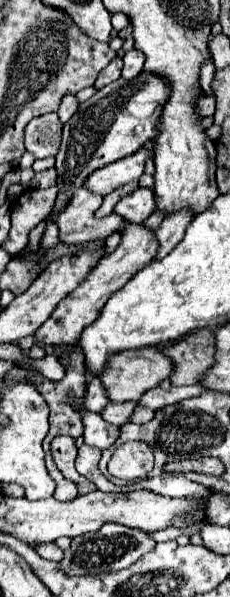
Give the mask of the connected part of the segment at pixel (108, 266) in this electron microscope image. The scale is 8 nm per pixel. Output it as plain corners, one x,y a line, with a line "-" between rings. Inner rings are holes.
126,224
124,234
122,234
122,244
116,248
116,252
102,258
92,268
88,278
76,290
72,290
62,302
58,302
58,306
50,314
50,318
34,332
36,344
44,344
44,346
76,344
82,330
86,326
90,326
90,322
94,322
94,318
98,318
100,308
102,308
102,304
108,302
110,294
114,294
114,290
120,290
138,270
142,270
142,266
154,258
156,248
158,248
158,242
156,242
154,232
150,232
144,224

